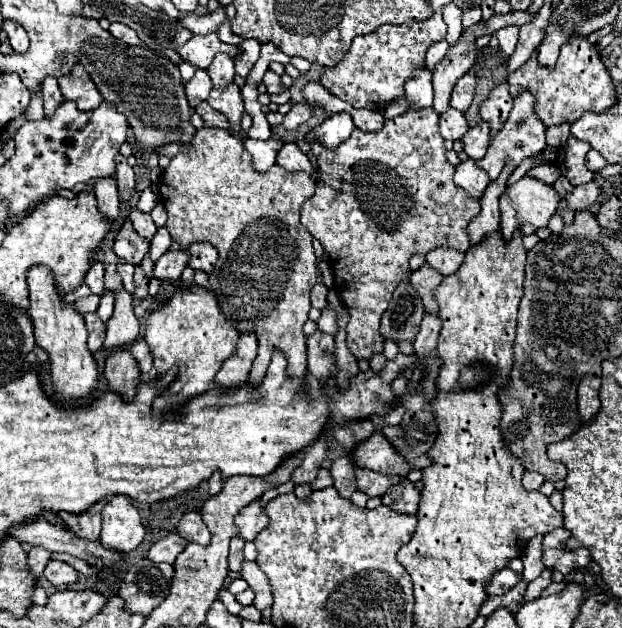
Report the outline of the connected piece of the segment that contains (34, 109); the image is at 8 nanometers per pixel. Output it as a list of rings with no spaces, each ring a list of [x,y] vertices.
[[[41,90],[31,92],[31,102],[27,106],[27,110],[23,112],[25,120],[41,120],[43,116],[43,100],[41,100]]]

